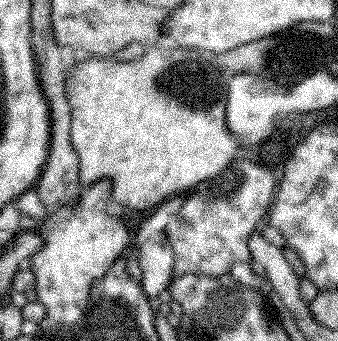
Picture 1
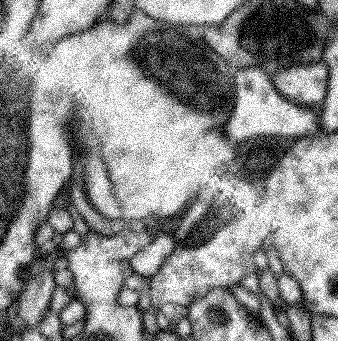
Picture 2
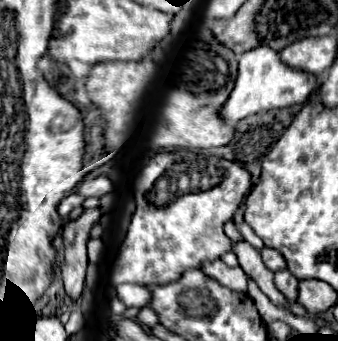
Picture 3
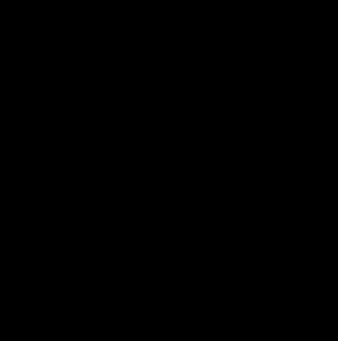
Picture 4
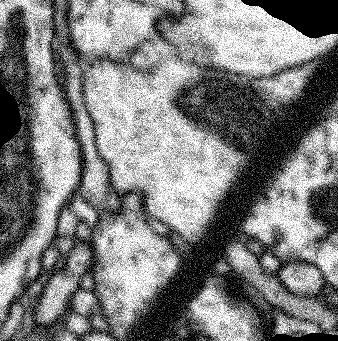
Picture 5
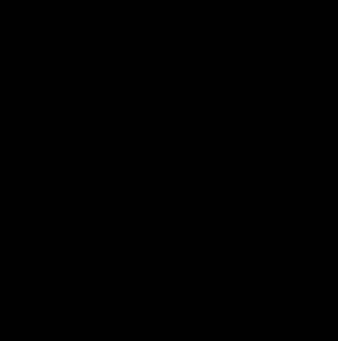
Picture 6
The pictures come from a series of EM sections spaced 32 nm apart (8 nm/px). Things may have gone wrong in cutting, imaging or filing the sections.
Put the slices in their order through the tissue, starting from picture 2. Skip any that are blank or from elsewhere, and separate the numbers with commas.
2, 3, 5, 1

